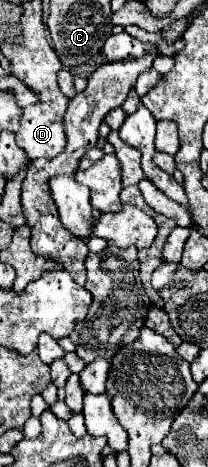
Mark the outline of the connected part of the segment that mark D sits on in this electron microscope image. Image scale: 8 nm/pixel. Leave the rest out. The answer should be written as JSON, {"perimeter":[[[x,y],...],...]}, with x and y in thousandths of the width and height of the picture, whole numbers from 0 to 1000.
{"perimeter":[[[173,218],[115,231],[115,248],[87,278],[96,317],[125,321],[144,343],[260,338],[317,317],[308,266],[279,257],[269,240],[212,218]]]}

